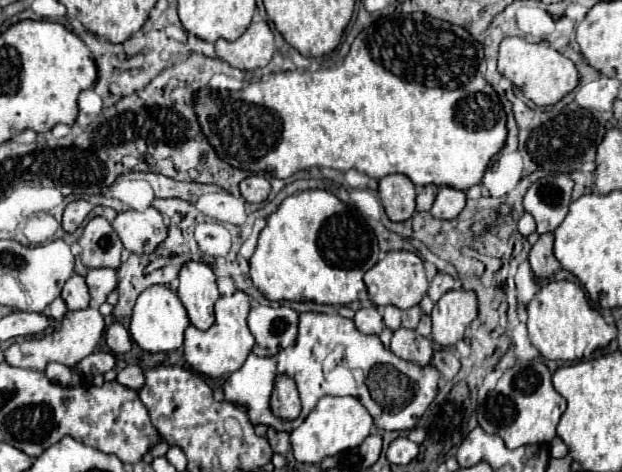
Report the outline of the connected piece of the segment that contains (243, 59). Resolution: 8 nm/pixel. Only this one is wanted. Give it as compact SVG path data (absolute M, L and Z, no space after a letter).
M266 21L250 23L244 35L238 37L236 41L226 39L216 41L216 55L242 71L252 71L256 67L268 65L274 51L276 51L274 35Z

